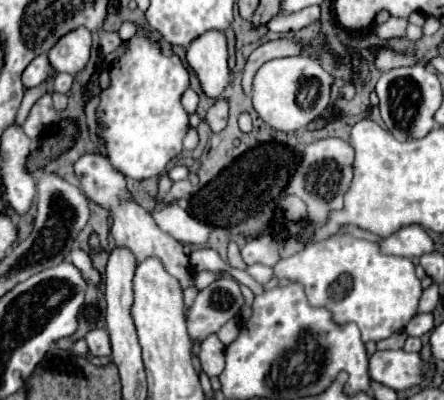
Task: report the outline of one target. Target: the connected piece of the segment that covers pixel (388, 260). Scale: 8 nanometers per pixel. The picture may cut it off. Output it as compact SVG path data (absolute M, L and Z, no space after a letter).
M338 233L304 247L292 257L280 259L274 265L274 275L302 283L308 301L316 307L330 309L336 323L356 323L362 341L380 341L406 327L418 313L418 299L422 295L410 259L382 255L378 243L356 239L350 233Z

